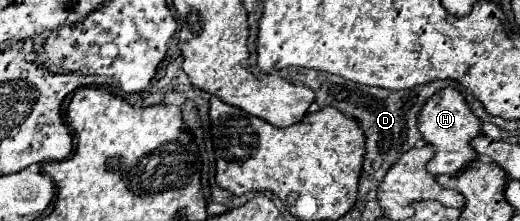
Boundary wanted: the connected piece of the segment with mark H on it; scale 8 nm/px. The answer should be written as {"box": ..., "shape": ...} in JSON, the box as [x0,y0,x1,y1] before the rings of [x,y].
{"box":[418,88,480,174],"shape":[[[444,88],[436,92],[420,110],[418,116],[418,130],[426,144],[434,148],[434,156],[428,160],[430,174],[454,174],[464,168],[468,162],[474,160],[476,152],[470,146],[470,140],[478,134],[480,136],[480,120],[470,112],[464,96],[454,88]]]}

